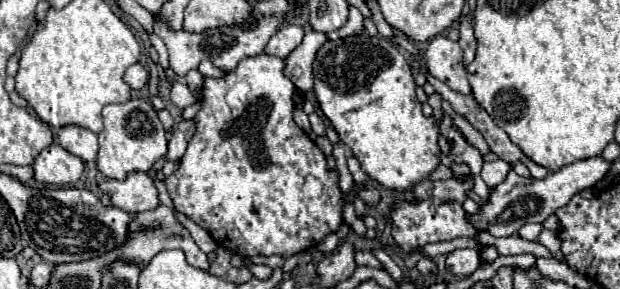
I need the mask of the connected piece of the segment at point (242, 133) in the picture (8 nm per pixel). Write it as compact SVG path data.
M256 54L252 58L242 58L236 66L236 70L232 72L226 72L222 78L204 78L204 84L202 84L202 94L198 98L200 102L200 110L198 114L194 116L194 122L196 122L196 132L186 148L186 154L182 156L180 160L180 166L178 170L166 180L166 188L174 200L174 206L178 212L186 214L188 218L192 218L196 224L200 224L204 230L208 230L212 234L212 238L240 254L240 256L272 256L272 254L280 254L284 258L290 258L298 252L304 252L312 246L316 246L326 234L330 232L336 232L338 226L342 224L342 204L346 198L342 198L342 192L338 188L338 172L328 172L326 168L326 156L320 152L320 148L306 136L304 130L300 130L292 118L292 112L294 112L294 94L296 94L296 86L292 84L290 78L286 78L284 74L284 66L286 66L286 60L284 58L276 58L272 54Z

